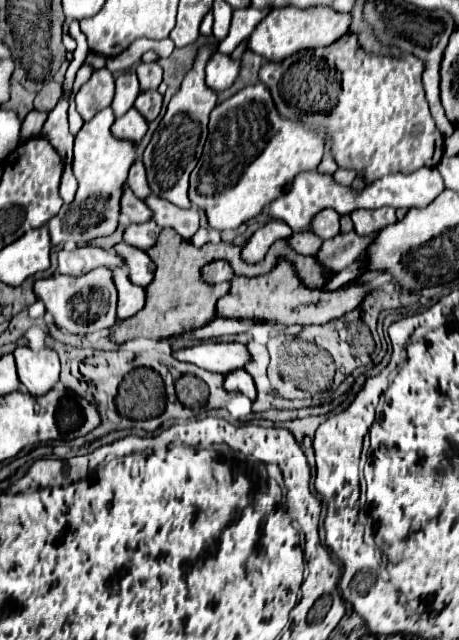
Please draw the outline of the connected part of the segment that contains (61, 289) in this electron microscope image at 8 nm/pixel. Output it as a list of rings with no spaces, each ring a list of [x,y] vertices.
[[[94,268],[88,274],[74,278],[74,276],[50,276],[34,282],[34,294],[46,306],[46,312],[52,316],[54,324],[62,330],[82,334],[82,326],[94,320],[100,320],[100,330],[112,328],[116,322],[116,288],[112,282],[110,268]]]

